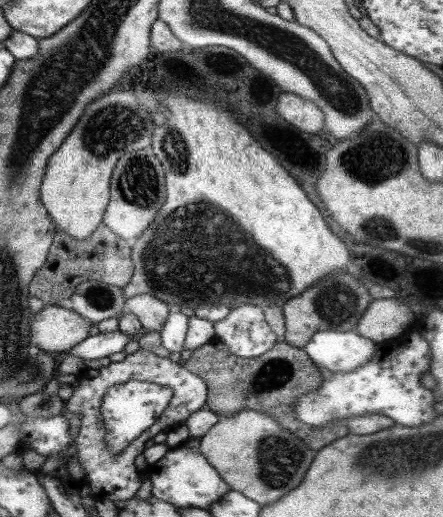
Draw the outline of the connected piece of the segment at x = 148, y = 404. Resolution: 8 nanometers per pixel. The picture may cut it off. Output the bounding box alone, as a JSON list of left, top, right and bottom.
[100,379,172,453]

